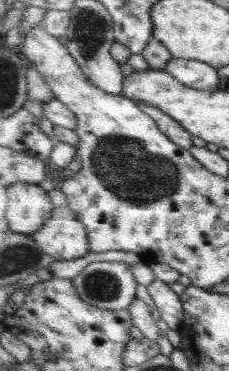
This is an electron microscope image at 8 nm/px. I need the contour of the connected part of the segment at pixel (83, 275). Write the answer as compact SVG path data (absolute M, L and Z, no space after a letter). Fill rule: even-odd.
M99 261L79 273L74 284L87 302L103 309L122 310L136 300L140 281L129 263Z

